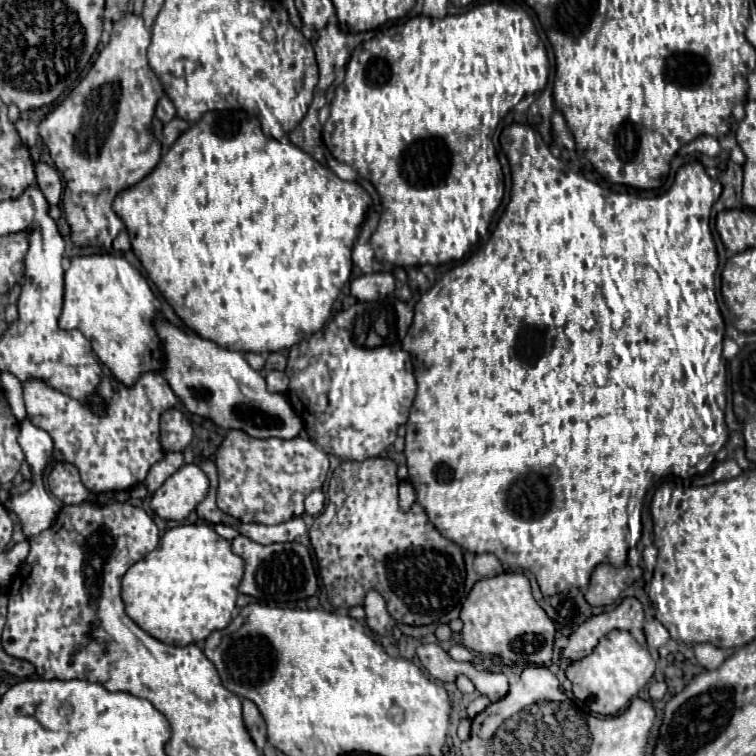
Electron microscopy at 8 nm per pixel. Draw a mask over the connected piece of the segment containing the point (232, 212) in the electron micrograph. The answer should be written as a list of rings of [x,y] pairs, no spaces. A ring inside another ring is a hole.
[[[211,111],[205,113],[193,127],[189,127],[173,145],[171,149],[161,157],[159,165],[137,185],[121,191],[115,201],[113,209],[123,219],[133,253],[145,267],[149,279],[157,285],[157,289],[167,297],[167,303],[173,307],[173,311],[183,319],[183,323],[193,329],[199,337],[209,339],[217,343],[223,349],[229,351],[253,351],[253,353],[271,353],[271,351],[283,351],[293,347],[295,343],[307,339],[315,331],[319,331],[329,313],[331,307],[341,293],[341,287],[351,277],[351,247],[359,235],[359,227],[365,219],[365,213],[371,205],[369,193],[353,183],[339,179],[331,169],[315,161],[309,153],[297,149],[297,145],[289,141],[277,141],[271,137],[265,137],[261,131],[261,125],[255,115],[249,115],[245,111]]]

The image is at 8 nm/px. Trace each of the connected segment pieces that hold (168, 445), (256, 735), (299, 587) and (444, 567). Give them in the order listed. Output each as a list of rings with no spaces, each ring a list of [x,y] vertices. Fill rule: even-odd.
[[[167,411],[161,415],[161,447],[165,451],[183,451],[193,439],[193,429],[187,417],[179,411]]]
[[[243,699],[243,719],[245,719],[245,725],[255,741],[255,745],[259,749],[263,749],[263,745],[267,743],[267,733],[265,733],[265,723],[263,723],[263,717],[257,709],[257,705],[249,699]]]
[[[237,535],[231,541],[231,549],[245,561],[245,573],[239,583],[239,593],[251,595],[261,603],[273,607],[287,607],[299,599],[311,597],[317,591],[317,575],[311,563],[309,549],[297,541],[259,545],[245,535]]]
[[[371,457],[371,459],[365,459],[361,463],[357,461],[345,461],[341,463],[335,471],[333,471],[333,477],[331,477],[331,483],[329,483],[329,505],[327,509],[315,517],[313,525],[311,525],[311,531],[309,531],[309,539],[311,539],[311,545],[315,549],[315,555],[317,555],[317,563],[319,563],[319,575],[321,575],[321,581],[325,585],[325,591],[327,591],[327,599],[329,603],[335,607],[335,609],[351,609],[355,605],[363,605],[363,599],[367,595],[367,591],[375,589],[383,595],[385,603],[387,603],[387,611],[389,615],[399,621],[399,623],[405,623],[405,625],[415,625],[415,627],[421,627],[421,625],[431,625],[431,623],[437,623],[445,613],[449,613],[455,605],[459,605],[465,597],[465,563],[463,563],[463,551],[457,543],[453,541],[447,541],[445,537],[441,537],[441,533],[437,533],[437,529],[433,529],[433,525],[429,523],[429,519],[425,517],[425,511],[421,509],[421,505],[413,505],[407,513],[399,511],[399,503],[397,503],[397,463],[391,461],[391,459],[381,459],[381,457]]]

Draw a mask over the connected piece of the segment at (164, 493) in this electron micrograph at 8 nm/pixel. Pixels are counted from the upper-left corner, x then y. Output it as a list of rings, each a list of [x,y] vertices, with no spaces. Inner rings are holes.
[[[181,465],[151,497],[151,509],[161,519],[181,521],[203,499],[209,489],[207,475],[197,465]]]

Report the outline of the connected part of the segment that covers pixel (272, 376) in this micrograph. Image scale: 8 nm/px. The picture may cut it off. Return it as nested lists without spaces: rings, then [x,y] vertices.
[[[269,371],[265,379],[267,379],[267,389],[271,393],[285,393],[289,389],[289,379],[283,371]]]

